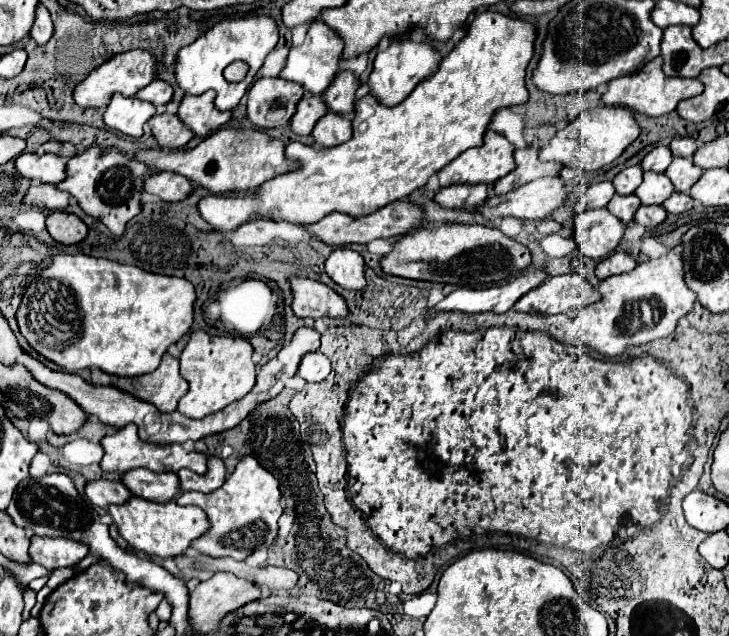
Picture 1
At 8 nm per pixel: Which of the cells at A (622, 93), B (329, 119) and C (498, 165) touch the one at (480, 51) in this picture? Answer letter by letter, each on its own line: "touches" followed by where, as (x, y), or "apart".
A: apart
B: touches (340, 143)
C: touches (464, 151)

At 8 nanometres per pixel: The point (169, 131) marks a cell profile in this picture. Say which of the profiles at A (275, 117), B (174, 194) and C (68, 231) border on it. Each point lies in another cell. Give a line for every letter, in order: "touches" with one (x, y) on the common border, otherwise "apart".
A: apart
B: apart
C: apart

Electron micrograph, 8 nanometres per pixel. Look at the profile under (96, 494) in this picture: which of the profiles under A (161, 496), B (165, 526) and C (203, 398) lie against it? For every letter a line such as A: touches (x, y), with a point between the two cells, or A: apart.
A: touches (126, 487)
B: touches (120, 503)
C: apart

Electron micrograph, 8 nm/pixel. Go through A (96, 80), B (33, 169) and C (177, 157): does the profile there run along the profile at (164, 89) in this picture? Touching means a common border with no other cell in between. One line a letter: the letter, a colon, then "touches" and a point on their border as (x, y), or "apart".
A: touches (143, 86)
B: apart
C: apart

